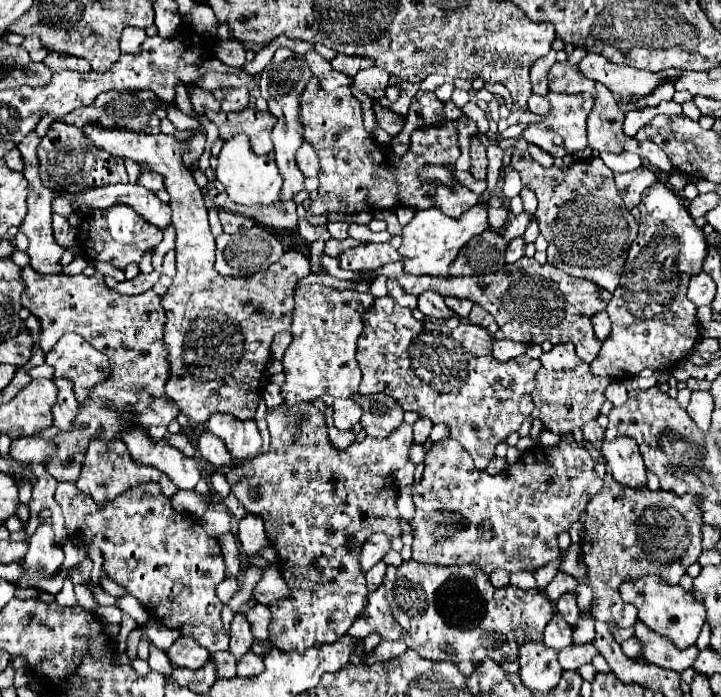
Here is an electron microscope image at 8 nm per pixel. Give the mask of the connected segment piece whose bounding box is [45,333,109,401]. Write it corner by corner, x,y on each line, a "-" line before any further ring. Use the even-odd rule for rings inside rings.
65,333
47,353
45,361
55,369
55,377
73,379
79,401
89,395
95,383
105,381
109,375
107,357
77,333

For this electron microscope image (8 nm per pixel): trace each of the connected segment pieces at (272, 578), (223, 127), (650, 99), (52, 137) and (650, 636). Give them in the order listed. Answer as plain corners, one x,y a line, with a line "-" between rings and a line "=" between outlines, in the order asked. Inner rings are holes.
273,563
265,569
263,579
257,583
255,591
253,591
255,599
263,605
271,605
273,601
283,601
291,597
291,587
289,583
281,577
279,567
=
245,107
235,113
217,113
219,123
219,139
229,141
237,133
245,133
251,139
251,149
255,155
267,155
273,149
271,129
275,125
275,117
269,111
259,111
257,107
=
667,79
663,85
659,85
651,95
647,95
645,99
641,99
641,101
635,101
635,105
637,107
645,107
645,105
651,105
651,107
655,107
655,105
659,105
663,99
673,99
673,93
675,93
675,89
673,89
673,79
=
55,121
49,127
47,135
41,139
37,147
37,157
39,157
41,181
45,185
51,185
53,191
79,193
89,185
103,187
103,185
115,185
115,183
129,183
123,161
117,161
117,157
113,157
111,153
97,149
81,129
77,129
75,125
67,125
63,121
=
640,620
636,621
633,629
633,637
639,641
645,661
655,663
659,667
667,667
667,669
673,669
673,671
683,671
683,669
691,667
691,663
699,655
695,645
685,649
685,651
679,651
677,647
671,645
671,641
667,637
661,637
659,633
653,633

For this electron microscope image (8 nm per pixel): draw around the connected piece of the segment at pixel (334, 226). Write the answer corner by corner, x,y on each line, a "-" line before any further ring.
333,221
327,225
331,237
335,239
347,239
347,223
345,221

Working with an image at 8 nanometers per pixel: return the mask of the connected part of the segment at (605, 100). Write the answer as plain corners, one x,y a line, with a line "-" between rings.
597,87
595,107
589,115
587,127
589,127
589,147
595,151
611,151
621,153
625,151
639,151
641,143
635,139
627,139
621,131
623,125
623,111
605,87

